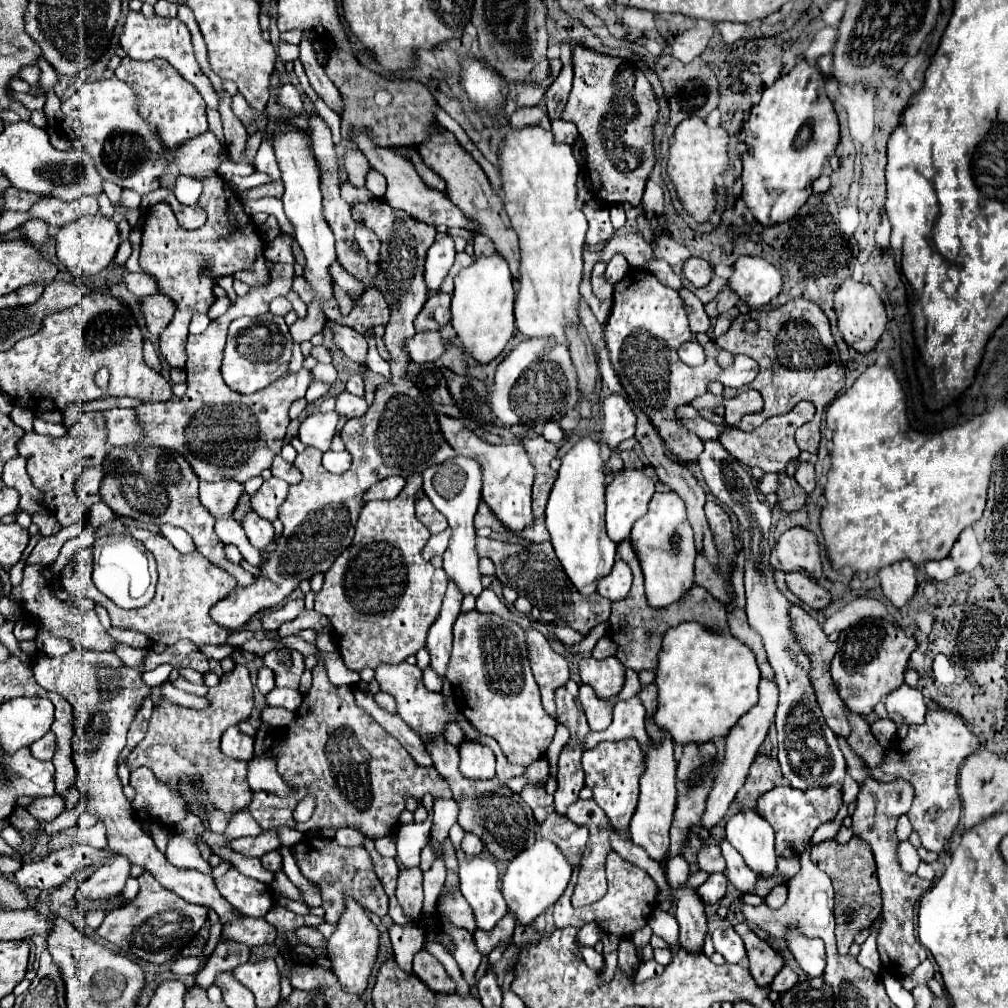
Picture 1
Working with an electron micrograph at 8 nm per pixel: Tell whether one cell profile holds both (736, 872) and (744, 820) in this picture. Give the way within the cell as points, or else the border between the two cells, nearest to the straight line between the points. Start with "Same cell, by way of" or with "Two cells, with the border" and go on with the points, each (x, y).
Two cells, with the border (725, 840), (729, 841), (739, 851), (748, 868), (751, 868), (759, 877)

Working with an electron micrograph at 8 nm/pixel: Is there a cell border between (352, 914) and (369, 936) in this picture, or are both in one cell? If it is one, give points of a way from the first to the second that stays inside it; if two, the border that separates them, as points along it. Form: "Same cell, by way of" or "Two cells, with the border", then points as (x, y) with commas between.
Same cell, by way of (361, 924)

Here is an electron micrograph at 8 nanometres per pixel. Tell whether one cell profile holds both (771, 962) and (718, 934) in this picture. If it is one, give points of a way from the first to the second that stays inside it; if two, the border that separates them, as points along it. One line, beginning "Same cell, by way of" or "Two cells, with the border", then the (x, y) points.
Two cells, with the border (734, 926), (735, 931), (739, 934), (739, 937), (741, 937), (743, 943), (745, 944), (746, 961)

